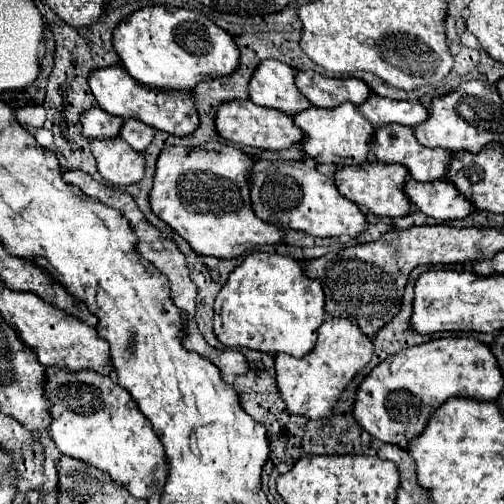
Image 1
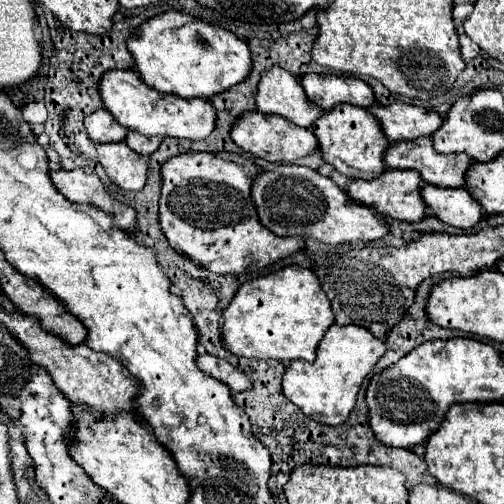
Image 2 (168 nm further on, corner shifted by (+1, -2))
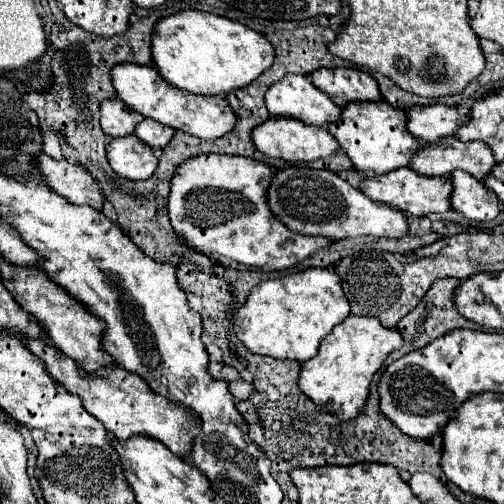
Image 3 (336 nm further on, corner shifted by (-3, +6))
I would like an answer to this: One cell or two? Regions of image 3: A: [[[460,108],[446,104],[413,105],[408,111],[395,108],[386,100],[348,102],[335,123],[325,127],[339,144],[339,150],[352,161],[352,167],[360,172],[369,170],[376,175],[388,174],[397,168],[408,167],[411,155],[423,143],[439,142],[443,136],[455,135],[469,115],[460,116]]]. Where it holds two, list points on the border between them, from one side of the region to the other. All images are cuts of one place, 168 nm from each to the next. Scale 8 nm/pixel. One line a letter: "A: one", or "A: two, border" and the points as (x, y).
A: two, border (407, 111), (407, 129), (420, 143)

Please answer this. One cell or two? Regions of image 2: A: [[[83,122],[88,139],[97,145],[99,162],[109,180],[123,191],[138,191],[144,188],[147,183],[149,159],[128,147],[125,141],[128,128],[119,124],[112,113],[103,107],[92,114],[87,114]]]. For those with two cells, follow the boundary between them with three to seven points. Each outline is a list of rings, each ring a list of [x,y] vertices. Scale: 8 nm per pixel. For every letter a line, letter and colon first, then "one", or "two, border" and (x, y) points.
A: two, border (124, 141), (110, 142), (96, 144)

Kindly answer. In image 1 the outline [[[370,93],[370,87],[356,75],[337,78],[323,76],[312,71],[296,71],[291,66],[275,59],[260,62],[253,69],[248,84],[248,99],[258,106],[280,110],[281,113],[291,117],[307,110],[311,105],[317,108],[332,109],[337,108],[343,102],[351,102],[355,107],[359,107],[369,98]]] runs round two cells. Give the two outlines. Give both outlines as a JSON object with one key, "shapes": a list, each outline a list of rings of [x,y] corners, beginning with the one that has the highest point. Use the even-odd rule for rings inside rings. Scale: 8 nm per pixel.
{"shapes":[[[[275,59],[260,62],[249,79],[248,99],[291,117],[307,110],[312,104],[298,90],[295,75],[296,69],[284,62]]],[[[296,71],[294,78],[301,94],[317,108],[337,108],[343,102],[359,107],[371,93],[370,87],[358,76],[327,77],[312,71]]]]}

